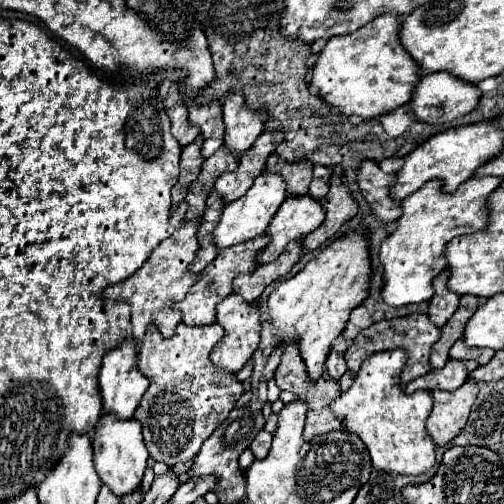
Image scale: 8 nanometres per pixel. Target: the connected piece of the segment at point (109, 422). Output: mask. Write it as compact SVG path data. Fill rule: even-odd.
M105 414L97 424L97 434L93 440L95 452L95 470L105 486L111 488L113 494L125 496L135 492L141 486L143 472L147 468L147 450L141 436L141 424L137 420L117 420L111 414Z

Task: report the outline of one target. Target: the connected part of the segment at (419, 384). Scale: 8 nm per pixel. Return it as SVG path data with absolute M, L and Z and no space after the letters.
M449 360L441 370L431 370L425 376L415 378L405 386L407 394L413 394L417 390L455 390L457 386L463 384L463 376L469 376L471 366L461 360Z

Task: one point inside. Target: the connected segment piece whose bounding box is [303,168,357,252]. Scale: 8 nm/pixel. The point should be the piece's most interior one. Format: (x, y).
(340, 207)

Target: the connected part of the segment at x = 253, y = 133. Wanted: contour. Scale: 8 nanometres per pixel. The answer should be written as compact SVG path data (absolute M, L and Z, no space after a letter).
M229 94L223 102L223 122L225 140L223 146L235 156L243 156L263 130L267 114L263 110L247 110L243 106L241 94Z

